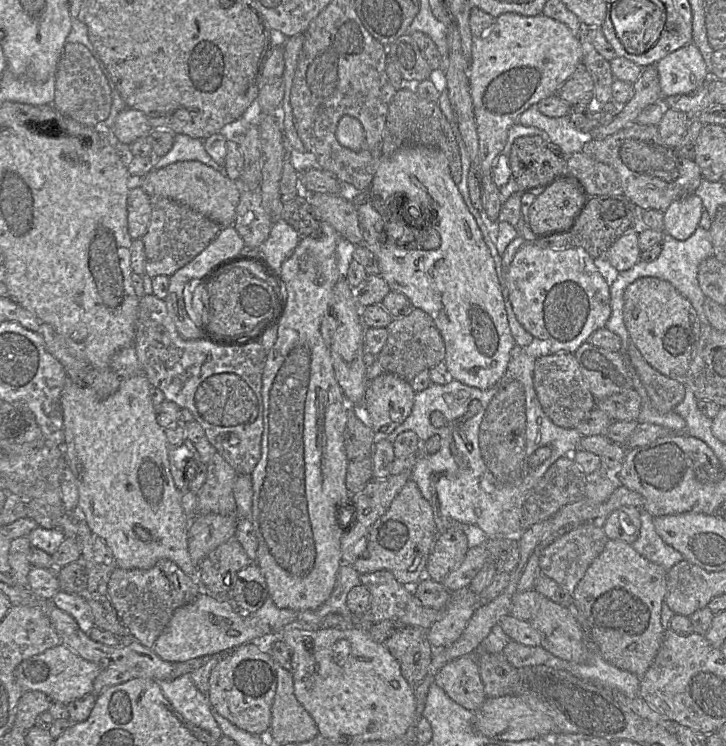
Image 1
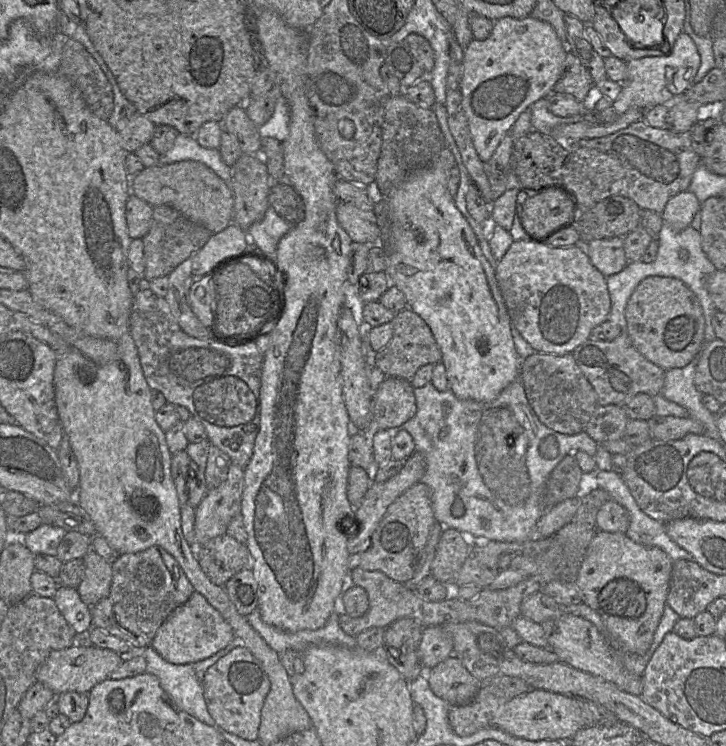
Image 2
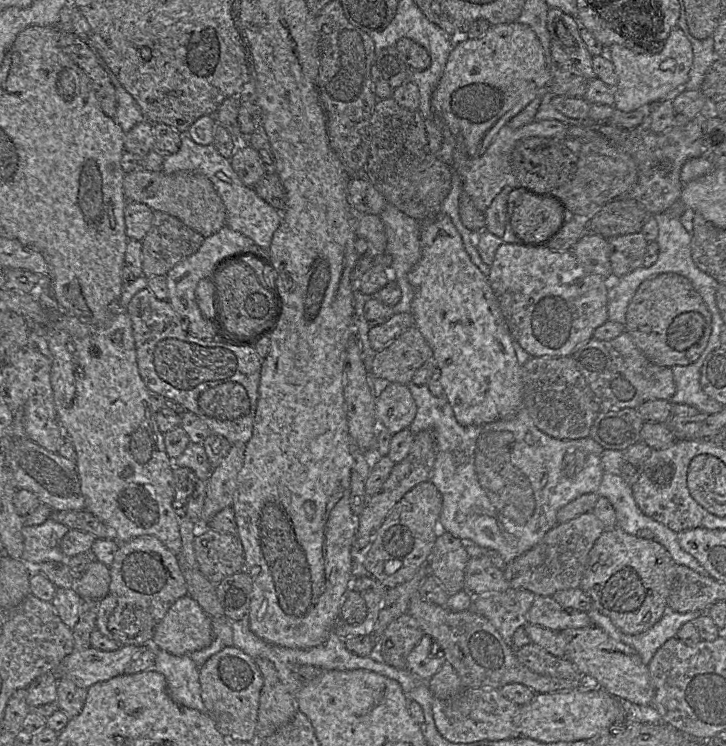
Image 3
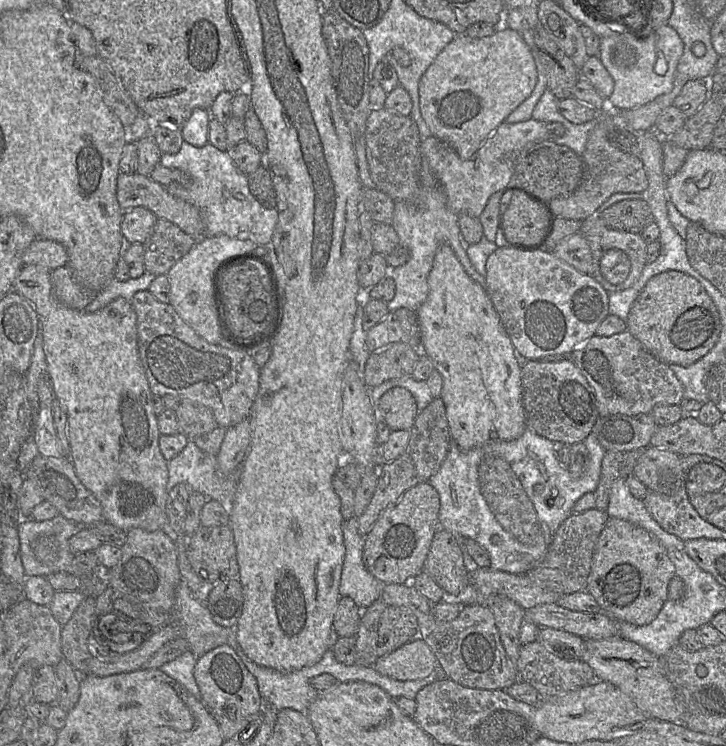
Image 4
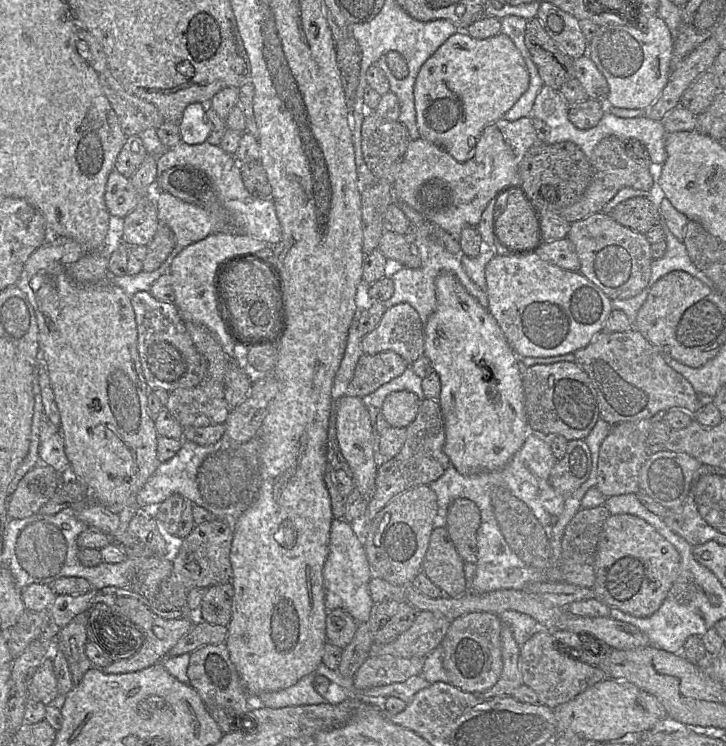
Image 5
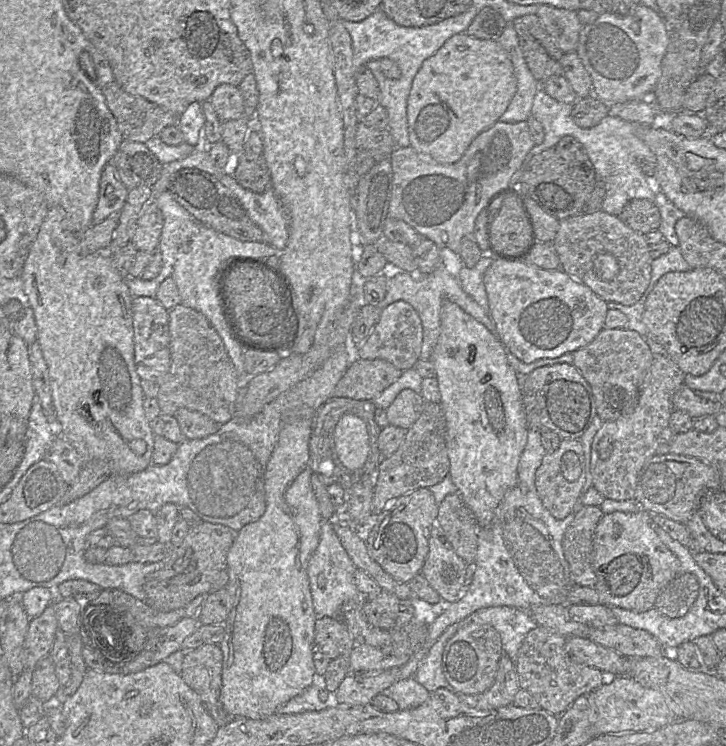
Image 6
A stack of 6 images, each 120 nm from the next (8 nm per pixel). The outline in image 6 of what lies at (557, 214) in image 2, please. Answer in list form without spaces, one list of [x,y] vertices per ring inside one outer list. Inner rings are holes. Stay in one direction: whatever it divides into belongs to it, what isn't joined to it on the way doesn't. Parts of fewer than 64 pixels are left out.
[[[512,189],[503,194],[503,203],[496,218],[488,223],[489,244],[499,254],[522,258],[534,243],[534,231],[524,197]]]

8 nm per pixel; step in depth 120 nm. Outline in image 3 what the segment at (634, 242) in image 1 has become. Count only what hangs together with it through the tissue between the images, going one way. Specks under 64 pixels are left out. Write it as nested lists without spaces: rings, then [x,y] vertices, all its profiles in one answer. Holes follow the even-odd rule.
[[[584,233],[571,250],[587,273],[597,274],[608,282],[613,280],[610,265],[611,246],[608,239],[597,234]]]

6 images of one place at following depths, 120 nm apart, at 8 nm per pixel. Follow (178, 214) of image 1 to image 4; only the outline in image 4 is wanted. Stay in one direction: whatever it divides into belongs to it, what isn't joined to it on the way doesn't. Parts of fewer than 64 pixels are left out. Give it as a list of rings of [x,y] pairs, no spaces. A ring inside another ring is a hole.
[[[157,219],[150,236],[142,244],[145,271],[156,276],[166,275],[191,250],[196,241],[174,223]]]

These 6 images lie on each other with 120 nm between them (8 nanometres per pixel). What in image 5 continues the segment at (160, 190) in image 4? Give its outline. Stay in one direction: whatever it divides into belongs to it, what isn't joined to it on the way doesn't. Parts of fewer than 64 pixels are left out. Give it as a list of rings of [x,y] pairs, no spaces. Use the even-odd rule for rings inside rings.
[[[113,169],[107,178],[104,201],[110,216],[124,218],[143,197],[134,189],[130,178],[126,178]]]

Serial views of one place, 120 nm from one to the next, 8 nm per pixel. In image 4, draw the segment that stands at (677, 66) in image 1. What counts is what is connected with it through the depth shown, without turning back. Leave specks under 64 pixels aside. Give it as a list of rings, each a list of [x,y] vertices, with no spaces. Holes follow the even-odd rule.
[[[669,25],[658,27],[646,38],[638,39],[628,32],[602,38],[598,57],[614,80],[614,89],[606,100],[606,108],[609,111],[626,111],[670,92],[683,50],[680,36]]]

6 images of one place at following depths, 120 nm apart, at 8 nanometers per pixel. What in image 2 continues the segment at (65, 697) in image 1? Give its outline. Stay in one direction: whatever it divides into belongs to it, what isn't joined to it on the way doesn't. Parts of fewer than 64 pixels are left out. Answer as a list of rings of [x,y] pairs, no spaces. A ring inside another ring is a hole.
[[[87,641],[71,647],[53,650],[36,671],[36,681],[41,682],[56,695],[65,692],[89,693],[90,690],[108,679],[124,661],[121,654],[106,648],[98,648]]]

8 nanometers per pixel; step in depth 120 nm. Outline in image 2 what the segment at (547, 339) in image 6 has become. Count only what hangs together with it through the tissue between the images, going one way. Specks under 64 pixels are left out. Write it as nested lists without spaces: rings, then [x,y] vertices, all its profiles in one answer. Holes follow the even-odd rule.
[[[532,239],[530,241],[514,241],[504,256],[497,262],[495,277],[512,325],[535,352],[555,355],[572,354],[575,348],[590,339],[590,333],[596,326],[605,321],[609,321],[610,296],[606,284],[606,277],[593,266],[583,245],[553,248],[546,245],[545,242],[538,243]]]

